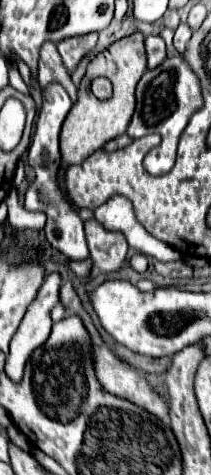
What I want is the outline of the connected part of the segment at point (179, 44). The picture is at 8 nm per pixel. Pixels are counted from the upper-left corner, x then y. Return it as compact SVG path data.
M179 24L179 28L175 30L173 44L175 44L175 48L177 48L181 54L185 52L185 48L187 48L187 42L191 40L191 34L193 34L193 30L191 30L187 24Z

